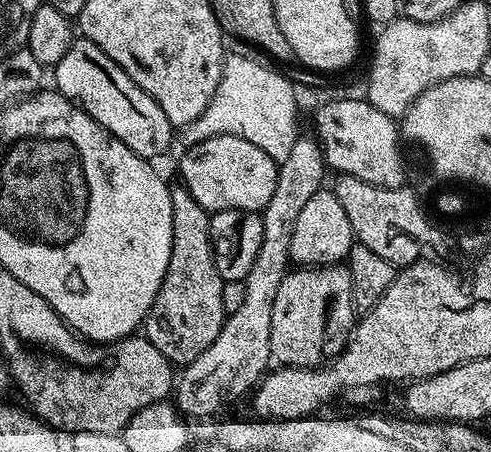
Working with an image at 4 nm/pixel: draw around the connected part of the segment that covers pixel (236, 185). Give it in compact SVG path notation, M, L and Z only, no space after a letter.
M214 136L193 149L194 156L182 160L185 185L202 208L213 214L225 208L262 212L268 206L278 181L276 161L260 146L244 142L242 136Z

